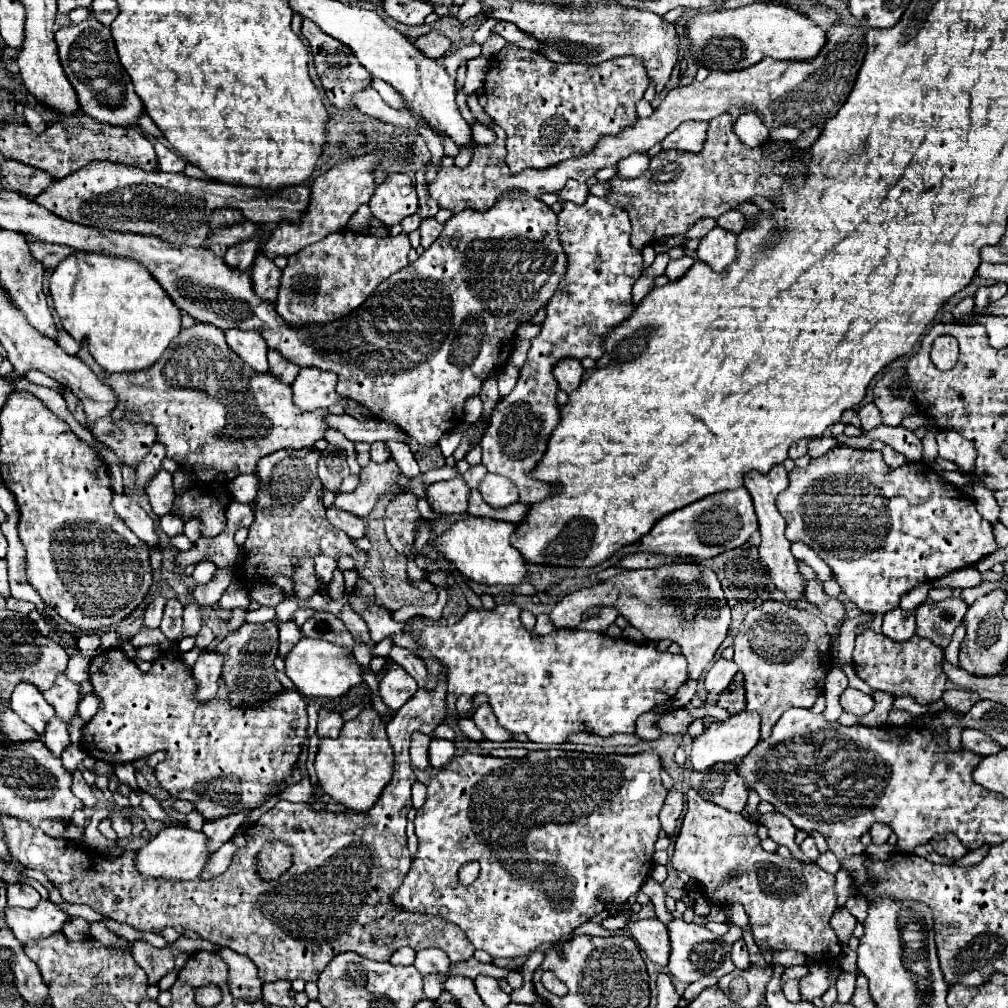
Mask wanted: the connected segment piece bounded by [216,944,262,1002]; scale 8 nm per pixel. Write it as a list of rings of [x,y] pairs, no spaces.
[[[216,944],[216,954],[226,962],[230,976],[230,992],[236,1000],[260,1000],[262,998],[262,980],[258,980],[256,964],[238,952],[230,952],[230,948],[222,948]]]

